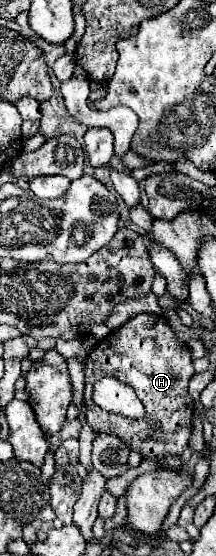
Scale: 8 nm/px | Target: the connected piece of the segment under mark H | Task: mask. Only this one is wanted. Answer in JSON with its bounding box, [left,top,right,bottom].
[86,314,194,458]

